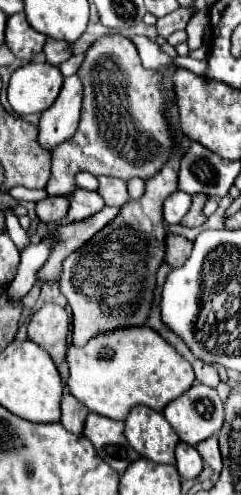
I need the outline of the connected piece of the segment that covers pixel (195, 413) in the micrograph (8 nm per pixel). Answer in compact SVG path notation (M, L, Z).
M195 383L189 391L171 401L163 415L179 439L191 445L219 433L225 421L223 401L217 397L217 391L201 383Z

